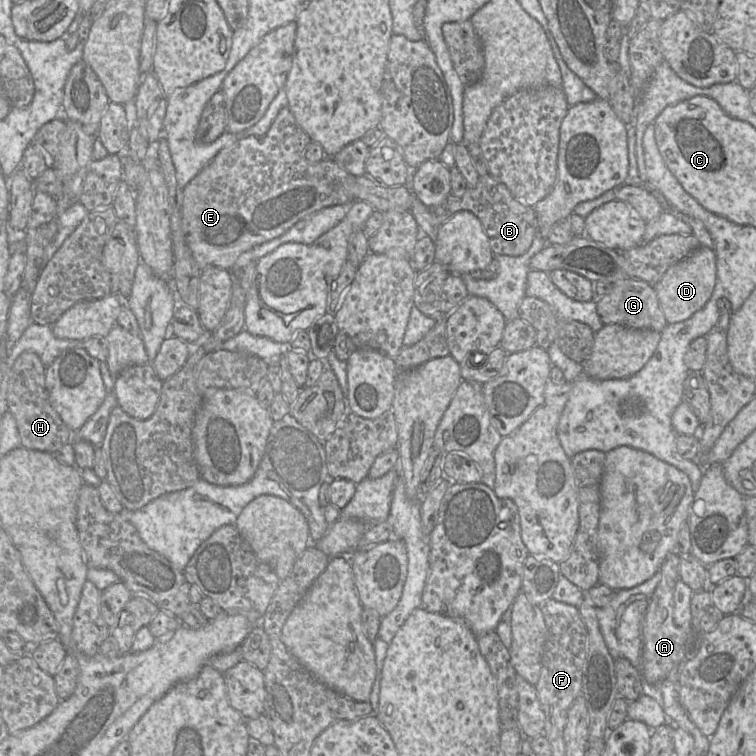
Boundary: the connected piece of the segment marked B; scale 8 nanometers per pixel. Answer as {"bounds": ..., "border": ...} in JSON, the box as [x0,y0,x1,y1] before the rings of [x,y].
{"bounds":[428,174,538,256],"border":[[[489,174],[479,176],[477,184],[472,188],[466,188],[462,196],[449,194],[439,205],[428,208],[438,225],[443,224],[459,211],[472,212],[480,220],[494,255],[520,256],[528,251],[538,234],[533,207],[513,197],[505,184]]]}

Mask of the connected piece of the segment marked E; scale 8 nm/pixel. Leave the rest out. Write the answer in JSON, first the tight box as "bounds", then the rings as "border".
{"bounds":[182,106,356,270],"border":[[[286,106],[279,111],[263,137],[248,136],[223,148],[183,188],[182,230],[200,270],[209,266],[230,270],[242,253],[281,236],[312,213],[355,201],[356,176],[342,169],[332,157],[324,157],[317,163],[308,161],[295,146],[296,130],[297,122]]]}

